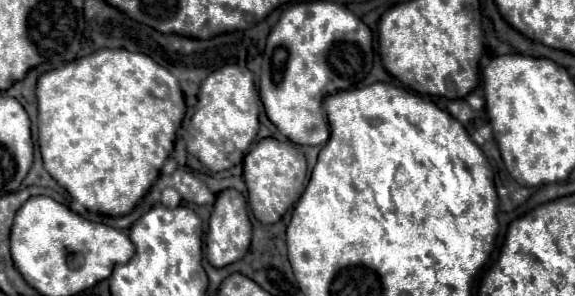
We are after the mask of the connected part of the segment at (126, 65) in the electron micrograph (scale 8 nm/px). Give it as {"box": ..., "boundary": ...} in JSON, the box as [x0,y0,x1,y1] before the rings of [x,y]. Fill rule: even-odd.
{"box":[37,49,185,215],"boundary":[[[101,49],[37,81],[38,146],[49,175],[89,211],[127,215],[159,177],[185,117],[177,79],[143,53]]]}

